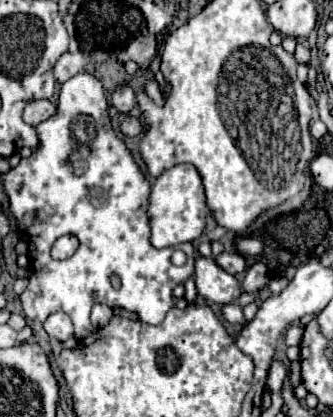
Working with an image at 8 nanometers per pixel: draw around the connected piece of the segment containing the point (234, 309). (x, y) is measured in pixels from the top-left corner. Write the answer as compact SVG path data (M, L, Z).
M226 304L224 308L222 308L222 314L224 314L224 318L230 322L230 324L238 324L240 328L244 328L246 326L246 318L244 318L244 314L242 314L242 306L240 304Z

